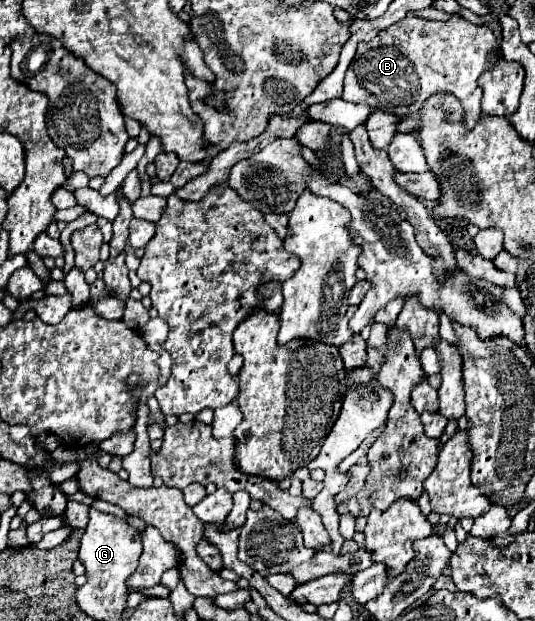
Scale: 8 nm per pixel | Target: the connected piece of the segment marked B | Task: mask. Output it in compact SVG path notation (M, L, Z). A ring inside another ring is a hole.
M405 16L401 22L389 26L387 30L381 30L373 40L357 44L357 54L345 74L345 90L341 98L401 116L405 108L411 106L415 114L423 106L423 100L435 92L455 92L465 110L465 126L471 130L481 118L481 90L477 86L477 78L483 74L483 70L487 70L487 56L493 48L499 48L493 32L487 26L477 26L461 16L453 16L447 22Z

